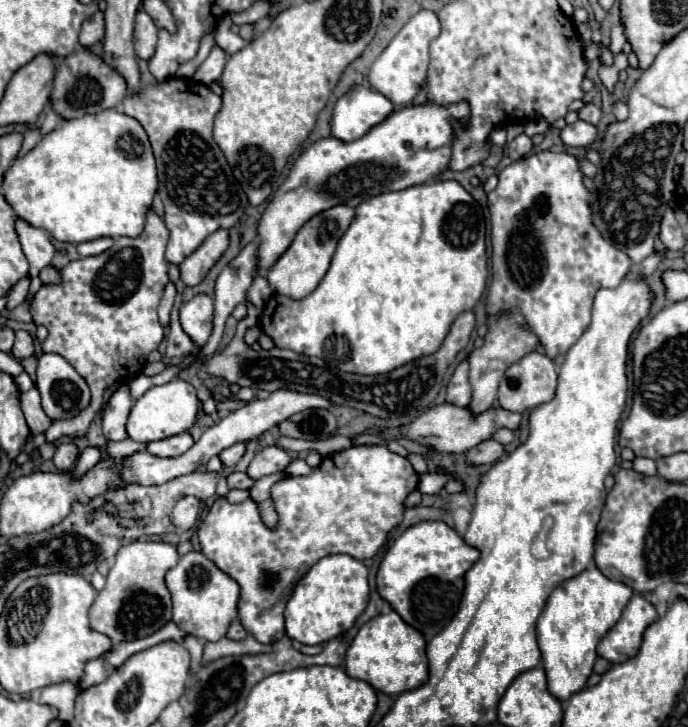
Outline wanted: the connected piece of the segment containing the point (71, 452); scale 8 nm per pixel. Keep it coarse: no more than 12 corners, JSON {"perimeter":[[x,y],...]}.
{"perimeter":[[75,442],[57,446],[53,464],[67,472],[75,466],[79,448]]}

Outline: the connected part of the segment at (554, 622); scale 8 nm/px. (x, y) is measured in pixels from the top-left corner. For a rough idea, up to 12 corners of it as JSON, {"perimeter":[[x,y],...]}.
{"perimeter":[[585,568],[551,592],[537,640],[555,698],[585,688],[633,590]]}

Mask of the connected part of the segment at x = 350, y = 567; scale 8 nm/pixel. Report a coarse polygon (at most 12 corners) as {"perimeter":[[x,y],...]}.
{"perimeter":[[321,558],[287,602],[287,636],[321,644],[369,600],[367,566]]}

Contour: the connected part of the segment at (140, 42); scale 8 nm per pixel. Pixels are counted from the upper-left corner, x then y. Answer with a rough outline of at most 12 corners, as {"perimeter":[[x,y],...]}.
{"perimeter":[[145,10],[135,18],[137,58],[155,54],[157,26]]}

